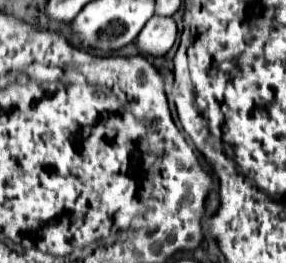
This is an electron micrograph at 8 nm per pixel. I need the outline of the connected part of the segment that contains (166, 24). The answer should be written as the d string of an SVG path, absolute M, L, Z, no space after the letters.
M152 16L134 42L142 56L160 58L174 46L176 32L178 32L178 28L172 18Z

